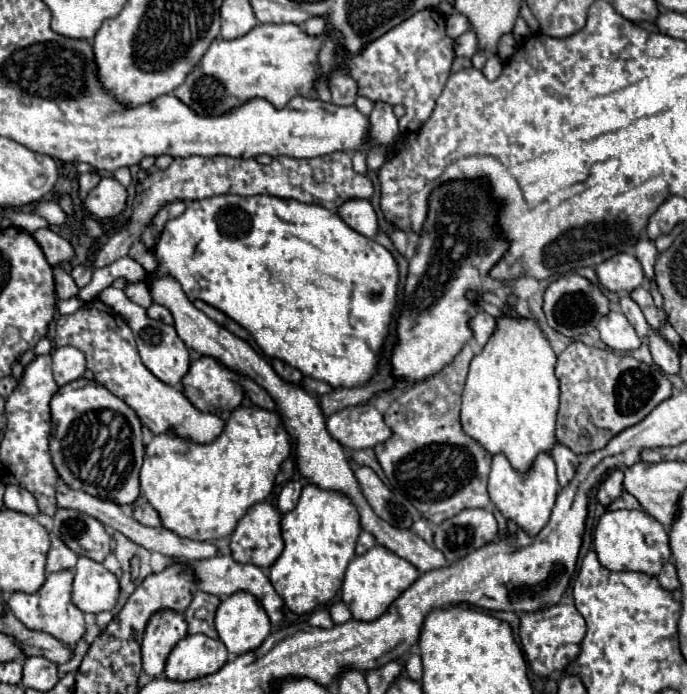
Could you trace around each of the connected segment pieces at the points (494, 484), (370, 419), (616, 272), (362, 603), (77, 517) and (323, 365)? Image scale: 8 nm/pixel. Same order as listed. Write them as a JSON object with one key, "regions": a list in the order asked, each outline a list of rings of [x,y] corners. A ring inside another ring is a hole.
{"regions":[[[[541,452],[527,472],[515,470],[503,454],[493,456],[489,474],[489,496],[505,518],[515,520],[517,526],[529,532],[531,536],[535,536],[547,524],[557,498],[557,488],[559,482],[555,476],[555,462],[551,460],[549,452]]],[[[373,404],[349,406],[327,418],[329,434],[345,448],[363,450],[385,442],[391,436],[389,426]]],[[[615,254],[613,258],[605,260],[597,268],[599,282],[611,292],[631,292],[645,282],[645,272],[639,260],[631,254]]],[[[373,546],[369,552],[365,552],[363,556],[355,556],[349,562],[343,580],[343,602],[355,620],[371,622],[377,620],[383,612],[387,612],[391,602],[399,598],[417,578],[419,570],[411,562],[383,546]]],[[[59,508],[55,514],[53,532],[79,556],[87,556],[95,562],[103,562],[113,550],[111,534],[105,526],[77,510]]],[[[223,194],[223,196],[215,196],[215,198],[193,200],[193,202],[187,204],[187,210],[181,216],[169,220],[165,224],[165,228],[161,232],[161,238],[159,238],[159,244],[153,248],[153,252],[157,256],[159,266],[157,266],[155,272],[151,272],[145,278],[145,284],[149,288],[151,288],[151,280],[155,280],[159,276],[175,278],[181,284],[183,292],[187,294],[187,298],[191,302],[203,300],[203,302],[211,304],[213,308],[219,308],[223,314],[227,314],[239,326],[243,326],[255,338],[259,348],[265,350],[265,356],[279,358],[279,360],[291,364],[293,368],[301,370],[303,376],[323,380],[333,388],[337,388],[337,386],[361,386],[373,376],[375,366],[377,366],[377,358],[379,358],[379,350],[381,350],[381,346],[385,342],[385,336],[387,336],[387,330],[389,330],[391,312],[395,308],[397,280],[399,280],[397,262],[395,262],[395,258],[391,256],[389,250],[385,250],[373,238],[367,238],[367,236],[351,230],[335,212],[331,212],[331,210],[319,206],[319,204],[303,204],[299,200],[283,200],[283,198],[275,198],[275,196],[233,196],[233,194]]]]}

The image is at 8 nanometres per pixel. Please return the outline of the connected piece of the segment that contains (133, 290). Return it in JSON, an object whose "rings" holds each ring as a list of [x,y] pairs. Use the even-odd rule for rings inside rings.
{"rings":[[[135,282],[135,284],[127,284],[125,288],[123,288],[123,292],[125,292],[125,296],[131,300],[131,302],[135,302],[135,304],[139,304],[139,306],[143,306],[143,308],[149,308],[151,306],[151,292],[149,292],[149,288],[143,284],[143,282]]]}

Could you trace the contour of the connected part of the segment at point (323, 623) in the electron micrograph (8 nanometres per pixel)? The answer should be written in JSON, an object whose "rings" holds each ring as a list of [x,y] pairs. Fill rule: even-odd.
{"rings":[[[315,610],[315,612],[309,616],[309,624],[311,624],[311,626],[317,626],[317,628],[333,628],[333,626],[335,626],[327,610]]]}

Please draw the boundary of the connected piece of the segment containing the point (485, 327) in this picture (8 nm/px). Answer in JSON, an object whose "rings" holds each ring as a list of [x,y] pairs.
{"rings":[[[477,312],[471,320],[469,320],[469,328],[473,332],[473,338],[477,340],[477,344],[485,344],[489,340],[489,336],[495,330],[495,318],[485,314],[485,312]]]}

